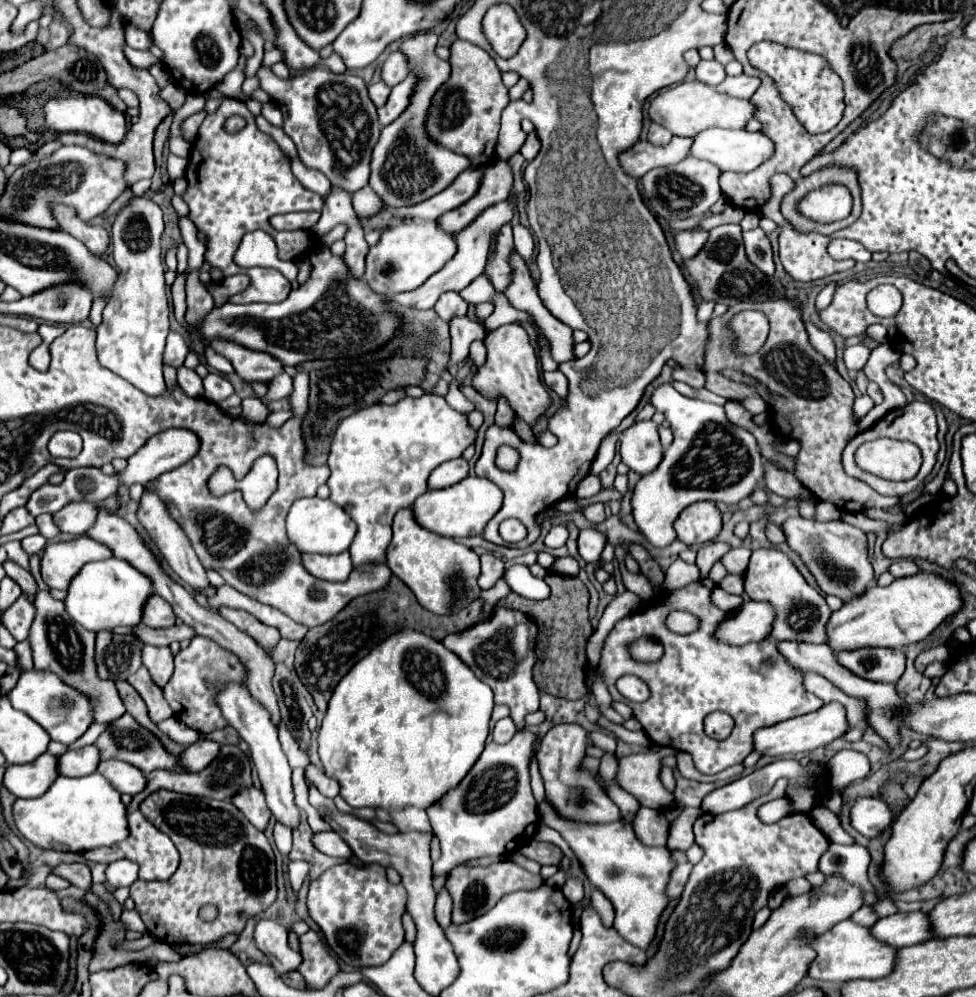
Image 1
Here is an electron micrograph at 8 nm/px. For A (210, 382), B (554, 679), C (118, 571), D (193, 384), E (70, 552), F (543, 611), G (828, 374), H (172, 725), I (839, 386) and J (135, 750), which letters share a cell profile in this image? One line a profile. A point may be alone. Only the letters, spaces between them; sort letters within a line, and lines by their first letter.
A
B F
C
D
E
G I
H
J

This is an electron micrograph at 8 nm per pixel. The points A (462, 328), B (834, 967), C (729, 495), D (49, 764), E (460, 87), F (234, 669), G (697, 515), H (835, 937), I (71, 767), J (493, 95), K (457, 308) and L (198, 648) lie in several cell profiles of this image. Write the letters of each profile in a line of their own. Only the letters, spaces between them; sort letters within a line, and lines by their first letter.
A
B H
C
D
E J
F L
G
I
K

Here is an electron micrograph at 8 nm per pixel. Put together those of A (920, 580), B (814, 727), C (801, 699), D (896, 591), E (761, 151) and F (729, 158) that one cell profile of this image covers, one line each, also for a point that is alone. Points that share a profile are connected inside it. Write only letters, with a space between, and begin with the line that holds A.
A D
B
C
E F

